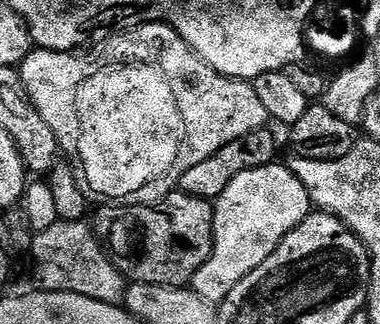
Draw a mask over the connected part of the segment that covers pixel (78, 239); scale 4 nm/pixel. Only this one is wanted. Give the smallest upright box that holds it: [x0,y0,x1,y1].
[30,221,127,307]

